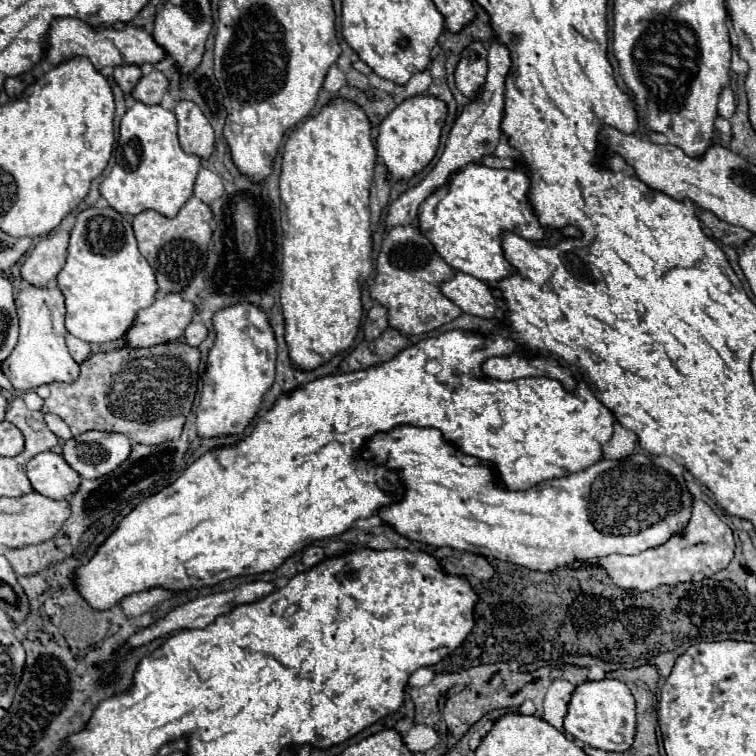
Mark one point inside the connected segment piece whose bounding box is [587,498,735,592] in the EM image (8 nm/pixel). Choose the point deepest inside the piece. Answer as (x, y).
(707, 545)

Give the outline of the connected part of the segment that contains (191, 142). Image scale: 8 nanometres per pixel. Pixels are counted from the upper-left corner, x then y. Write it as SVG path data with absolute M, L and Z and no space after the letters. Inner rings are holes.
M181 100L175 108L179 122L179 142L187 154L207 158L213 152L213 128L199 106L191 100Z

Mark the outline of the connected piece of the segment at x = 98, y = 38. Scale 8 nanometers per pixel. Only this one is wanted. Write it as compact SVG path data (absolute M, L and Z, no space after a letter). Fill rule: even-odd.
M77 18L55 20L49 30L49 50L45 58L53 64L61 64L77 56L87 58L95 66L95 70L101 70L105 66L123 66L123 64L135 64L135 66L141 66L143 62L157 64L167 58L167 52L143 28L127 26L125 30L113 30L113 28L89 26Z

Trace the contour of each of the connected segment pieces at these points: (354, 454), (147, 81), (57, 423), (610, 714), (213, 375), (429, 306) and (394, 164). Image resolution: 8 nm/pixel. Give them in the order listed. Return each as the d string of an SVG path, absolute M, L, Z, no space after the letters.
M449 330L443 332L439 336L433 338L425 338L409 348L405 348L399 356L395 356L389 362L383 362L375 368L367 368L367 370L357 370L357 372L349 372L349 374L331 374L313 382L307 382L303 388L297 388L295 392L289 392L287 396L281 396L275 406L261 418L261 422L257 422L257 426L253 428L253 432L241 440L237 446L229 446L229 448L221 448L221 450L213 450L207 452L205 456L201 456L197 462L193 462L183 476L179 476L171 486L167 486L165 490L161 490L159 494L153 494L149 498L145 498L137 508L133 508L131 514L127 514L119 528L105 540L105 544L97 550L97 554L93 556L93 560L77 570L77 584L79 584L79 592L83 592L83 598L95 608L95 610L107 610L115 604L119 604L125 596L147 590L147 588L169 588L169 590L185 590L185 588L201 588L201 586L213 586L219 584L227 578L235 578L235 576L245 576L245 574L261 574L267 570L277 570L289 556L293 556L295 552L307 548L309 544L313 544L315 540L323 540L323 538L333 538L339 536L343 532L347 532L355 520L361 518L369 518L375 512L379 512L383 506L391 506L395 502L399 502L405 494L405 486L399 482L399 474L395 470L389 470L373 460L363 458L359 452L365 448L367 440L371 440L375 434L379 432L391 432L395 426L421 426L421 428L437 428L443 438L455 446L457 450L461 450L467 456L475 456L487 464L495 466L495 472L501 480L501 484L507 490L527 490L533 488L535 484L543 482L543 480L551 480L551 478L561 478L573 472L581 472L585 468L589 468L591 464L601 460L601 450L603 446L611 440L613 436L613 420L615 416L611 414L611 410L607 410L597 398L595 394L589 390L589 386L579 380L575 386L575 392L563 390L563 384L559 380L553 378L521 378L521 380L513 380L513 382L501 382L501 380L493 380L483 376L483 362L487 358L493 356L508 356L516 351L521 350L521 346L511 340L511 338L503 338L503 336L483 336L483 334L475 334L475 332L465 332L465 330Z
M153 70L151 74L143 76L137 82L137 86L131 92L131 96L135 100L143 102L143 104L159 104L163 94L167 92L167 88L169 88L169 80L165 78L165 74L159 72L159 70Z
M45 414L45 422L47 422L49 430L55 432L61 440L69 440L69 438L73 438L71 430L67 428L67 424L65 424L59 416L55 416L55 414Z
M605 678L601 682L583 682L575 688L563 728L585 746L607 752L625 752L633 744L636 722L635 698L631 696L631 690L619 680Z
M247 302L219 310L213 316L213 326L217 338L207 358L207 382L203 382L203 396L197 408L197 434L201 438L239 436L255 418L265 392L273 386L275 336L267 316Z
M395 226L383 240L377 258L377 278L371 284L371 298L389 310L389 326L405 336L431 332L457 316L463 310L441 294L441 284L451 280L455 270L437 254L431 242L417 226Z
M413 96L413 98L407 98L403 104L399 104L379 124L379 136L375 140L375 150L377 150L377 158L387 168L389 180L393 182L411 180L433 160L439 148L439 136L441 136L445 118L447 118L447 106L439 98Z

